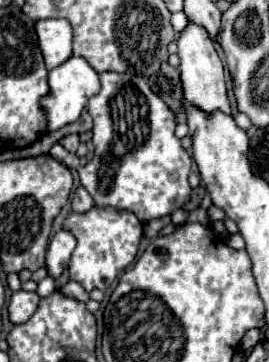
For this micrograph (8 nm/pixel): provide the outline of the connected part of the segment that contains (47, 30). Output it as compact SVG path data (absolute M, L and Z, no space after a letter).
M42 19L36 23L38 45L44 55L46 69L62 65L72 57L72 27L66 19Z

